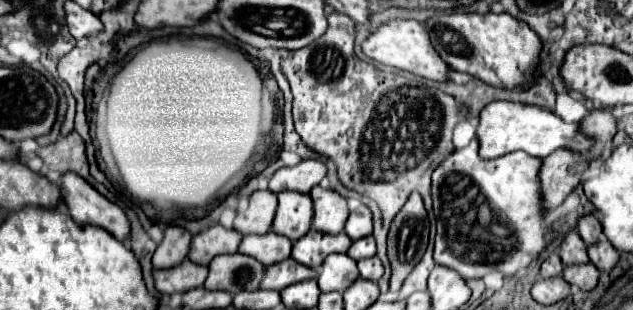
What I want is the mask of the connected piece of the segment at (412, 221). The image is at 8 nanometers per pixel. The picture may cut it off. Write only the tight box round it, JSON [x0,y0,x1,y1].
[387,192,429,292]

